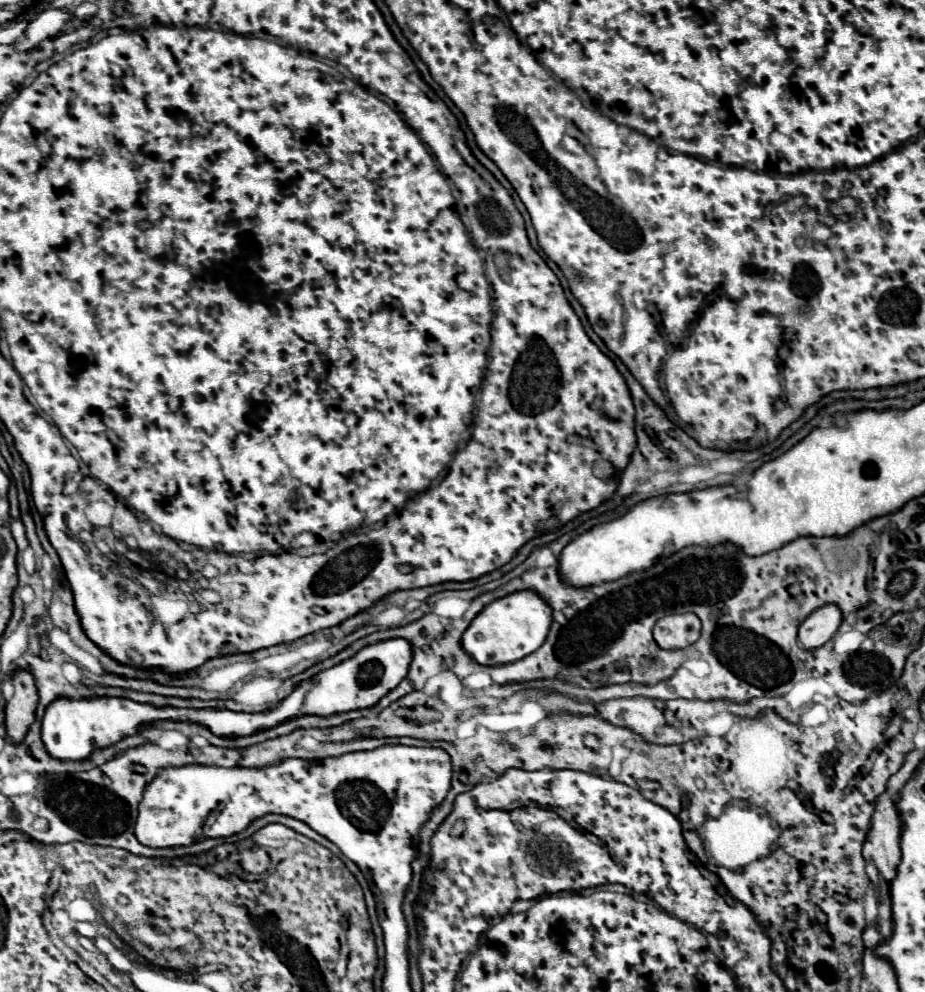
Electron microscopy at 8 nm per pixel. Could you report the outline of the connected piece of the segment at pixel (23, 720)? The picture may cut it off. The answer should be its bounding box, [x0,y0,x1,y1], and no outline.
[6,670,38,744]

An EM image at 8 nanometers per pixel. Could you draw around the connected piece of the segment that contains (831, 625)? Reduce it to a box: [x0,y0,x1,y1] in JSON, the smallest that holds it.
[798,604,842,650]

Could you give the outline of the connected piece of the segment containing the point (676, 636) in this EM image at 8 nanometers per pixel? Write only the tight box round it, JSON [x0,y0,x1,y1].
[654,614,700,650]

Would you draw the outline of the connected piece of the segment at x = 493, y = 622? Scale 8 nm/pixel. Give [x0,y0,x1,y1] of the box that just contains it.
[462,590,552,666]

